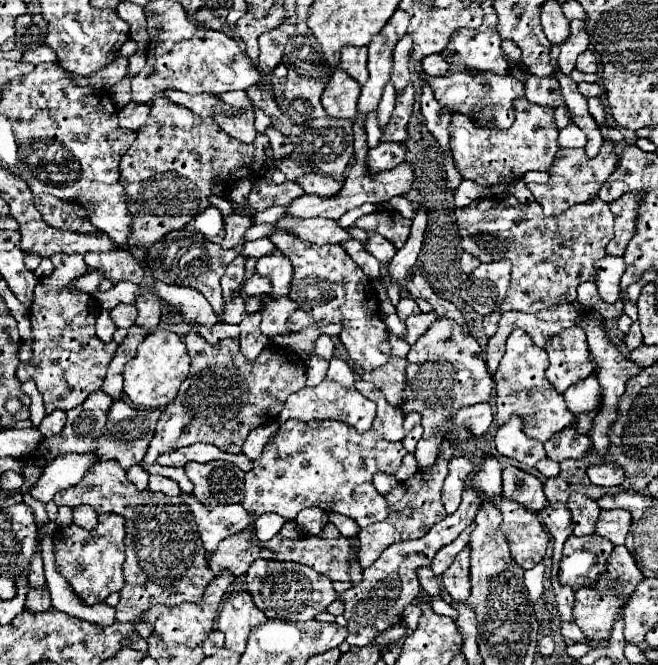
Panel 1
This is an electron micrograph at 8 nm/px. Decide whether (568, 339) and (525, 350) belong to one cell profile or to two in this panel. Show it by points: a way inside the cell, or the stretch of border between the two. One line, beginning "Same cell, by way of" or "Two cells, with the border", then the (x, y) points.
Two cells, with the border (544, 348), (550, 362), (550, 366), (546, 371), (547, 380), (555, 387), (559, 394), (564, 395)

